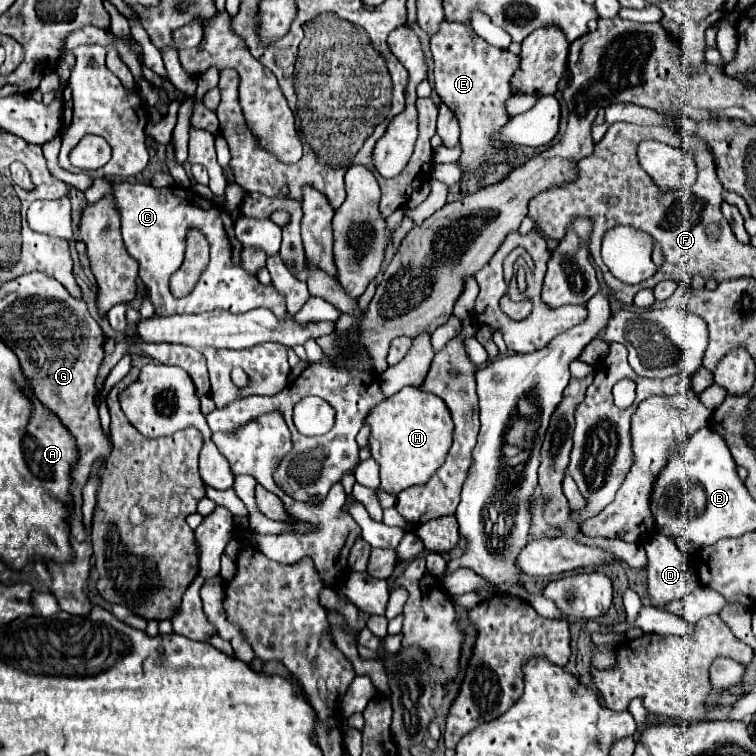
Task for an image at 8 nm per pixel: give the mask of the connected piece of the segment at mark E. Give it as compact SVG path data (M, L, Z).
M441 22L439 34L431 36L431 52L435 58L435 90L441 96L441 100L449 106L449 110L455 114L461 126L461 148L463 154L459 156L459 166L463 172L479 172L481 166L485 166L489 160L493 160L497 154L513 154L515 150L509 144L497 142L493 138L495 132L503 130L503 126L511 120L511 116L505 110L505 102L515 96L511 78L519 68L519 56L511 54L509 50L499 50L491 44L487 44L481 38L475 38L467 26L457 24L457 22Z

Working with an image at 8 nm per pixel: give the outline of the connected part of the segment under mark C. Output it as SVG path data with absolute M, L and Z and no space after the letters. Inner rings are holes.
M113 184L115 204L121 208L121 234L129 256L139 262L139 276L147 286L149 300L155 308L155 316L167 316L171 312L209 312L209 310L227 310L227 312L247 312L249 308L267 308L281 320L287 318L283 298L275 292L273 286L263 286L257 278L249 276L241 264L241 242L235 238L233 218L215 202L199 196L189 188L169 186L155 188L151 184ZM189 226L199 226L209 238L211 262L209 268L201 274L193 292L175 298L169 292L169 278L175 274L183 262L185 254L185 234Z

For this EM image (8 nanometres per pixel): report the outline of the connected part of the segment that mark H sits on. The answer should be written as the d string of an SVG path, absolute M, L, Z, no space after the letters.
M405 386L397 394L385 398L369 412L367 424L371 424L371 456L381 466L381 488L393 496L409 486L429 482L443 466L451 448L453 420L447 404L439 396L415 386Z

